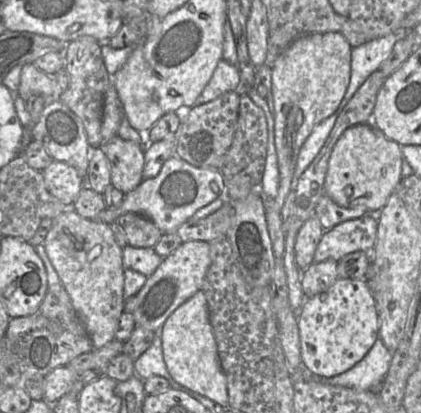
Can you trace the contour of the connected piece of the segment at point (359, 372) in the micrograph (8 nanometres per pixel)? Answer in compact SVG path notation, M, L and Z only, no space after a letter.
M378 337L368 353L346 372L329 378L318 378L329 385L379 393L379 386L388 373L393 352Z

